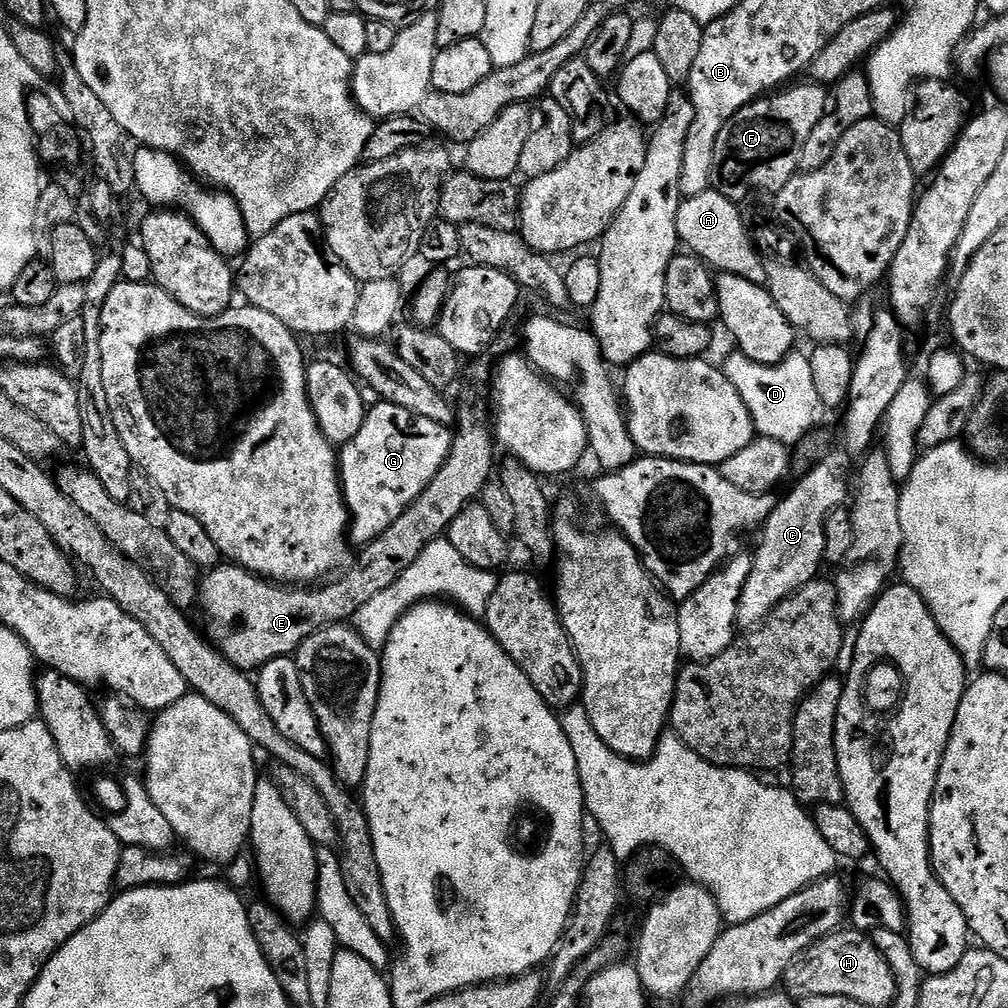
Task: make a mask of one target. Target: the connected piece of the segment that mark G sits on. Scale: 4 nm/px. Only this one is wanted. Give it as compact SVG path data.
M376 402L367 409L362 430L354 434L349 444L343 445L338 452L340 466L340 489L344 492L344 501L350 517L350 540L353 545L363 546L374 542L390 526L390 522L398 522L398 514L402 514L434 482L434 474L442 470L446 458L450 454L453 433L449 425L430 422L430 418L422 418L410 410L402 410L402 406L387 402Z

